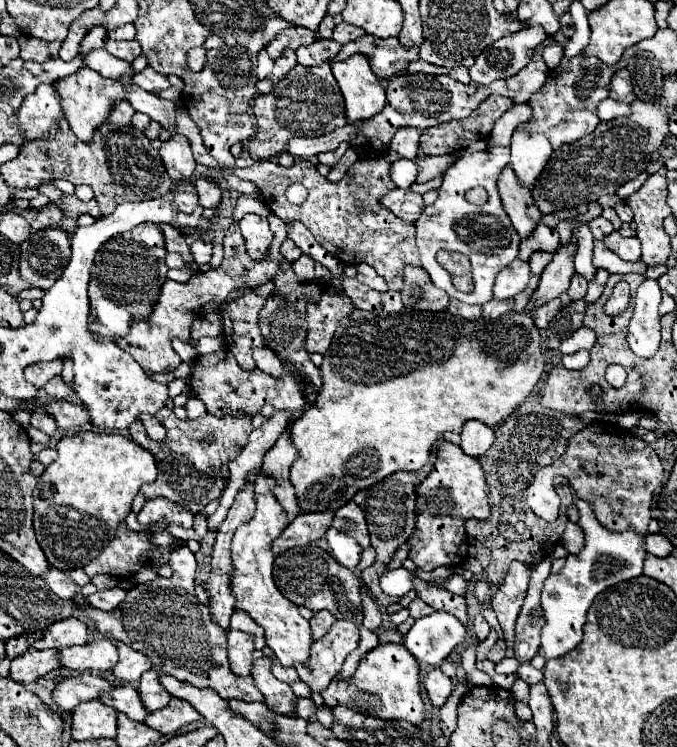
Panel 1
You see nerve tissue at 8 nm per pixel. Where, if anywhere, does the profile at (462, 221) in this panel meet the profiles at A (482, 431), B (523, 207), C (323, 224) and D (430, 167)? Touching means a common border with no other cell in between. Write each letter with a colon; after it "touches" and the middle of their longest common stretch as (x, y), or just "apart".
A: apart
B: touches (502, 204)
C: touches (416, 243)
D: touches (450, 166)

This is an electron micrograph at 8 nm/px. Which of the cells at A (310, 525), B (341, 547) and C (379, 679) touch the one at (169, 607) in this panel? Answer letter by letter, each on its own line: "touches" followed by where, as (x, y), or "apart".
A: apart
B: apart
C: apart

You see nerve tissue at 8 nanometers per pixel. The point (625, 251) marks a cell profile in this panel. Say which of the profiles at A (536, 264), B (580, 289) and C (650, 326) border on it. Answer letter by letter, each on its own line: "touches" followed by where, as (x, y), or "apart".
A: apart
B: apart
C: apart

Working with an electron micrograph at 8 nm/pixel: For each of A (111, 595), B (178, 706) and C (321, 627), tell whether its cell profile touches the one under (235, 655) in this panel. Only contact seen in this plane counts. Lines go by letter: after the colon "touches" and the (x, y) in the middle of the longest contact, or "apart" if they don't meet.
A: apart
B: apart
C: apart

